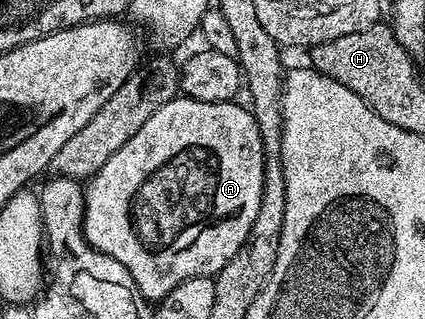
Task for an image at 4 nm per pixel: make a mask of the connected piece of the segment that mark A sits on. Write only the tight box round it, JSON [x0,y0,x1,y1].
[84,97,264,301]

